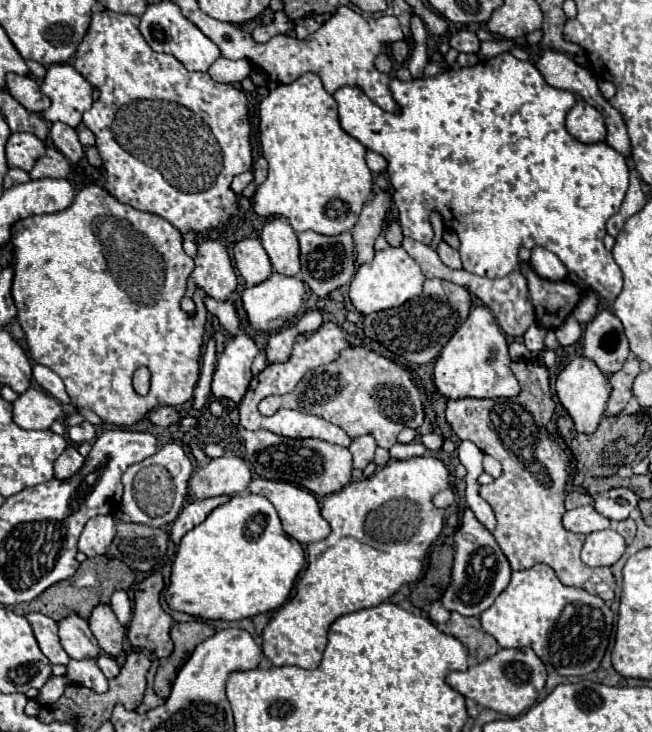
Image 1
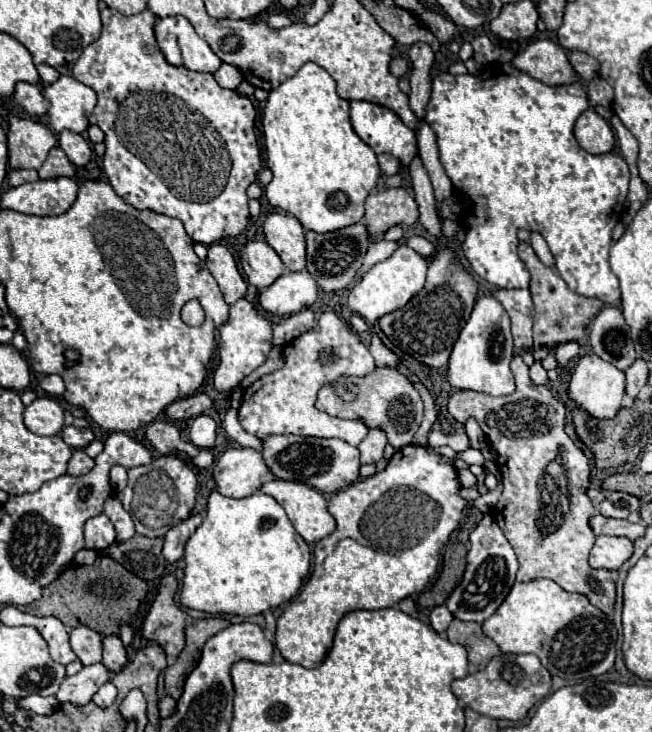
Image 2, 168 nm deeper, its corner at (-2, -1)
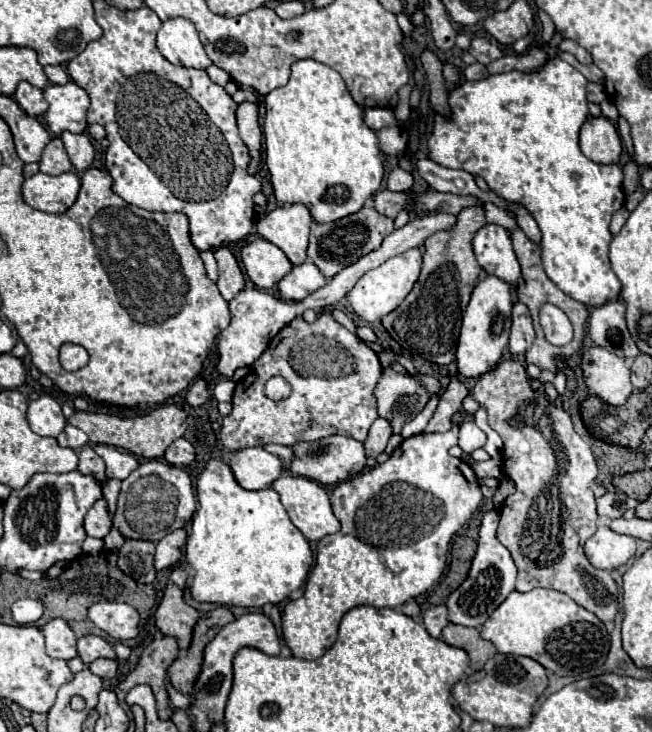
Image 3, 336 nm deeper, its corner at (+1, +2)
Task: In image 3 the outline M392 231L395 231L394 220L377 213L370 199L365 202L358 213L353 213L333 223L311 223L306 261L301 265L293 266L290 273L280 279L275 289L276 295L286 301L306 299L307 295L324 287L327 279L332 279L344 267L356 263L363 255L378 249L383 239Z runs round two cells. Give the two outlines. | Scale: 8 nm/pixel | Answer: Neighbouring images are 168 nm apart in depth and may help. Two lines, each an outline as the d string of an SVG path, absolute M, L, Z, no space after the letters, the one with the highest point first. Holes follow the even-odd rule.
M369 199L358 213L353 213L333 223L311 223L307 258L310 258L318 267L325 279L332 279L344 267L356 263L363 255L378 249L383 239L392 231L395 231L394 220L377 213L373 202Z
M310 258L301 265L292 267L278 282L275 293L286 301L302 301L307 295L314 293L326 285L327 279L320 273L318 267L312 263Z

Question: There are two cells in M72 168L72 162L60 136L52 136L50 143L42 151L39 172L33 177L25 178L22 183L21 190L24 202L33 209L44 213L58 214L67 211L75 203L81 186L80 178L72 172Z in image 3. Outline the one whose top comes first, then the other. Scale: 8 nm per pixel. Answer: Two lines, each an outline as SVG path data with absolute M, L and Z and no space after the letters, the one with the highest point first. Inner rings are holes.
M52 136L50 143L42 151L39 172L47 175L61 175L61 173L72 172L72 168L72 162L60 136Z
M38 172L25 178L22 183L22 198L28 206L44 213L64 213L75 203L81 181L74 172L47 175Z

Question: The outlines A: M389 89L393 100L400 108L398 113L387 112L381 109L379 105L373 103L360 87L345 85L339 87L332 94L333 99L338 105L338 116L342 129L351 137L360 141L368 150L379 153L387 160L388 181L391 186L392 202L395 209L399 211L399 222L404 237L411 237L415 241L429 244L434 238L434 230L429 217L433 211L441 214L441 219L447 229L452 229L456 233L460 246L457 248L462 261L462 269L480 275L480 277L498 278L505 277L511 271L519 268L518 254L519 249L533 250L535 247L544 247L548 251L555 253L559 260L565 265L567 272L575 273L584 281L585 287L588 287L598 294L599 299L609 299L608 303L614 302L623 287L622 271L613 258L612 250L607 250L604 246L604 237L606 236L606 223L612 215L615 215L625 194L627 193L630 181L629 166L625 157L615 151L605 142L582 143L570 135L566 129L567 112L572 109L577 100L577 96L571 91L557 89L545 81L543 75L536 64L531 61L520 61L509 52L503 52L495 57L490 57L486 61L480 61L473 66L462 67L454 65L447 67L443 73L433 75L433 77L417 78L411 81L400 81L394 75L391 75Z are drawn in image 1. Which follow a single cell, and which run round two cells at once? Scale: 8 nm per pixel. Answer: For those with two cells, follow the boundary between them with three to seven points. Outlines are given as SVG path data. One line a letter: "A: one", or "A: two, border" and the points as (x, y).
A: one

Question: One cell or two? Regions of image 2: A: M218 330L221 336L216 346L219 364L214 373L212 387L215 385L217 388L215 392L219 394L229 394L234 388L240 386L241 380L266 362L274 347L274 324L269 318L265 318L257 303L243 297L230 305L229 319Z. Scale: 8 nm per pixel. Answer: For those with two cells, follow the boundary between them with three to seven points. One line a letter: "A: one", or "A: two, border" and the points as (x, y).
A: one

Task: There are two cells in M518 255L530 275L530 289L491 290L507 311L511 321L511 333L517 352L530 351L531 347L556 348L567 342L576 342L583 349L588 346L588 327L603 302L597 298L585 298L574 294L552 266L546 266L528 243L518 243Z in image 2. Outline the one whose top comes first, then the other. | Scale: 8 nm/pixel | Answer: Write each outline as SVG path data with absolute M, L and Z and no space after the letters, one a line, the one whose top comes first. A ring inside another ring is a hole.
M519 242L518 255L530 275L530 293L534 304L532 327L534 346L549 349L567 342L576 342L579 347L587 348L588 327L603 308L603 302L597 298L585 298L571 292L558 271L552 266L543 264L530 244Z
M530 289L491 290L507 311L511 321L511 333L517 352L530 351L534 347L532 327L534 324L534 304Z

